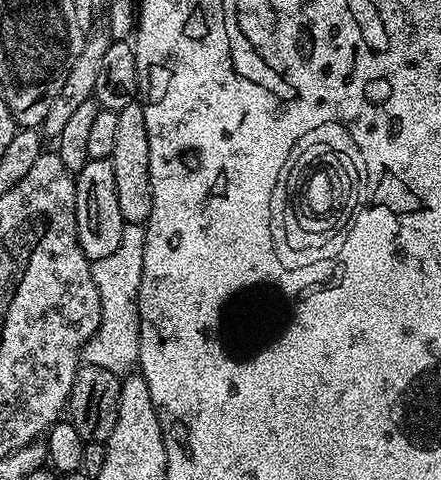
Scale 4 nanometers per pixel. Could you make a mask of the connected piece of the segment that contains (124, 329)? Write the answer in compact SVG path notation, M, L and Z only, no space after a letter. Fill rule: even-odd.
M128 223L122 234L120 246L109 257L100 257L92 263L92 277L100 293L100 325L92 338L82 346L82 355L86 357L110 355L110 360L108 360L110 372L119 377L131 374L138 365L140 353L138 294L144 273L145 244L145 226L140 223Z

